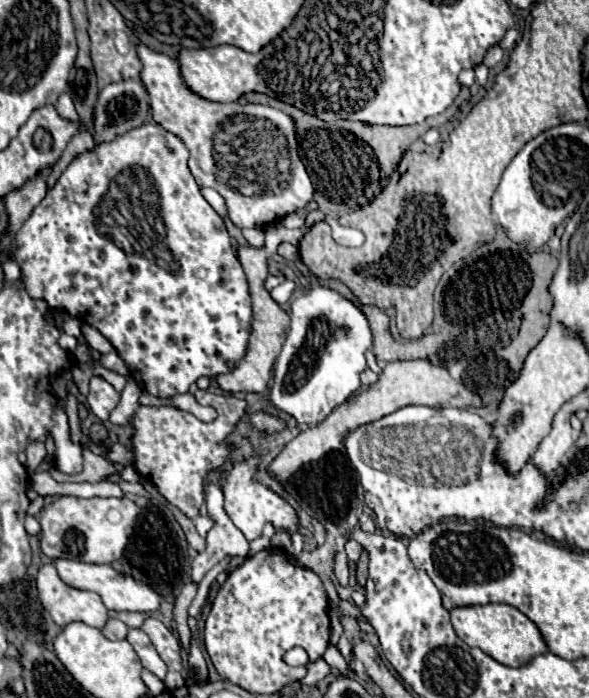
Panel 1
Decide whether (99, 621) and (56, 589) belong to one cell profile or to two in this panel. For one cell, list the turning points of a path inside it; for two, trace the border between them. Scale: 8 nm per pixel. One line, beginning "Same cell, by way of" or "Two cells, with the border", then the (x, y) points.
Same cell, by way of (76, 610)

